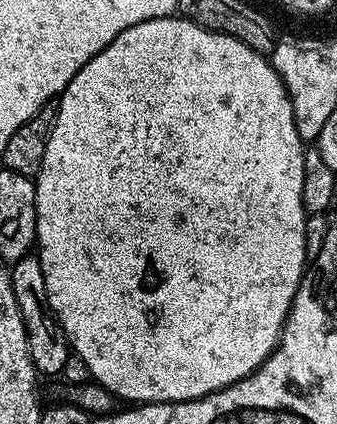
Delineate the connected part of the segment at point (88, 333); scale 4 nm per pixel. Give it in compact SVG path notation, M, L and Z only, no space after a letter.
M187 16L145 20L141 24L133 24L133 28L125 28L125 32L121 32L121 36L117 36L117 40L113 40L97 56L90 58L81 68L81 72L77 72L77 76L73 76L73 80L69 80L69 84L57 99L55 120L45 148L45 160L34 179L35 199L37 200L37 232L35 233L37 257L41 264L41 272L45 272L45 292L51 305L51 313L54 314L60 328L65 332L67 345L77 356L81 356L81 360L85 360L92 379L108 390L116 400L123 401L124 398L127 401L124 403L127 404L146 404L149 402L188 402L198 398L208 398L213 392L224 390L227 386L232 386L235 382L240 382L245 376L249 376L275 351L283 333L283 325L287 323L287 313L291 311L291 305L297 296L297 288L301 284L303 275L309 265L307 249L305 248L305 228L307 227L308 213L306 208L303 207L303 189L305 188L304 153L305 144L297 136L297 124L293 120L293 104L289 100L281 76L272 68L270 61L264 55L258 54L253 48L249 48L249 44L245 44L228 34L218 34L212 30L206 30Z

